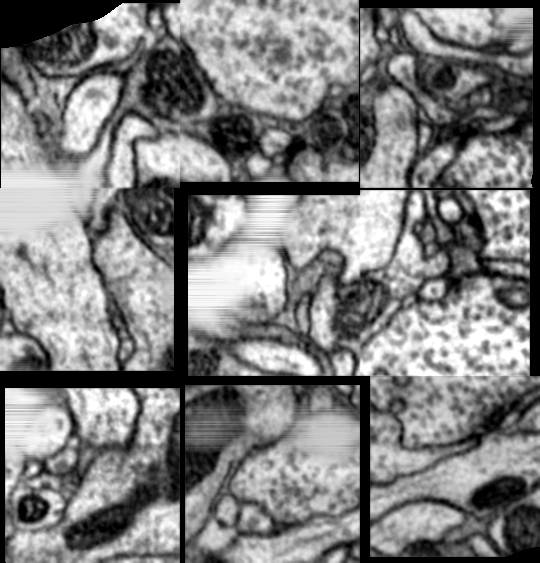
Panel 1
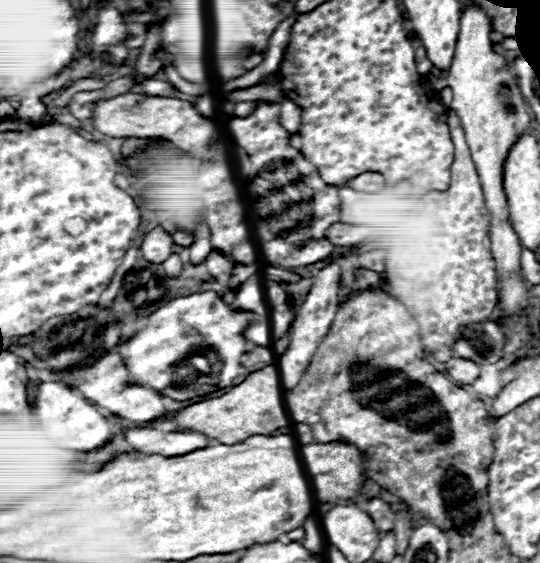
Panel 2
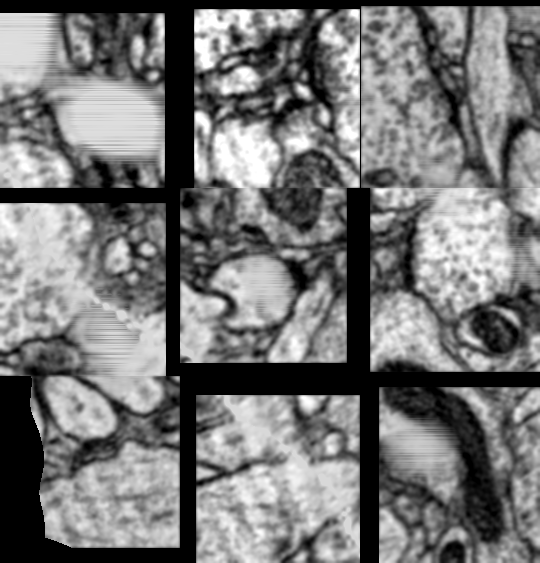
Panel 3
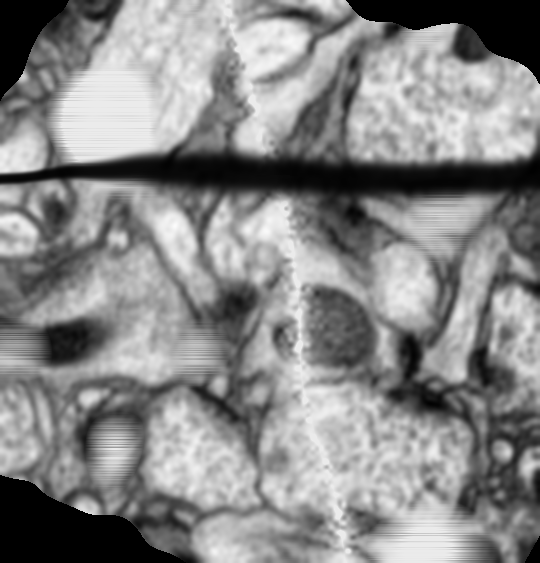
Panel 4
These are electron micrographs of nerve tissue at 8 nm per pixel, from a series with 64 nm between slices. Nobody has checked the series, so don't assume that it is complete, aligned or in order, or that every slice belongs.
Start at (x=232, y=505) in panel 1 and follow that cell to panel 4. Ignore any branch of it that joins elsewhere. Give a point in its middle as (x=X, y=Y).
(x=87, y=400)

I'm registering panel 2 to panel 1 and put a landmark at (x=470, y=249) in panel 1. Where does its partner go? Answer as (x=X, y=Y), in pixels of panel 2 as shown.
(x=251, y=72)

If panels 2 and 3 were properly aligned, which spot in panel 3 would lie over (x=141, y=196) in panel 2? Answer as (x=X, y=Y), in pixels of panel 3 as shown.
(x=102, y=209)

